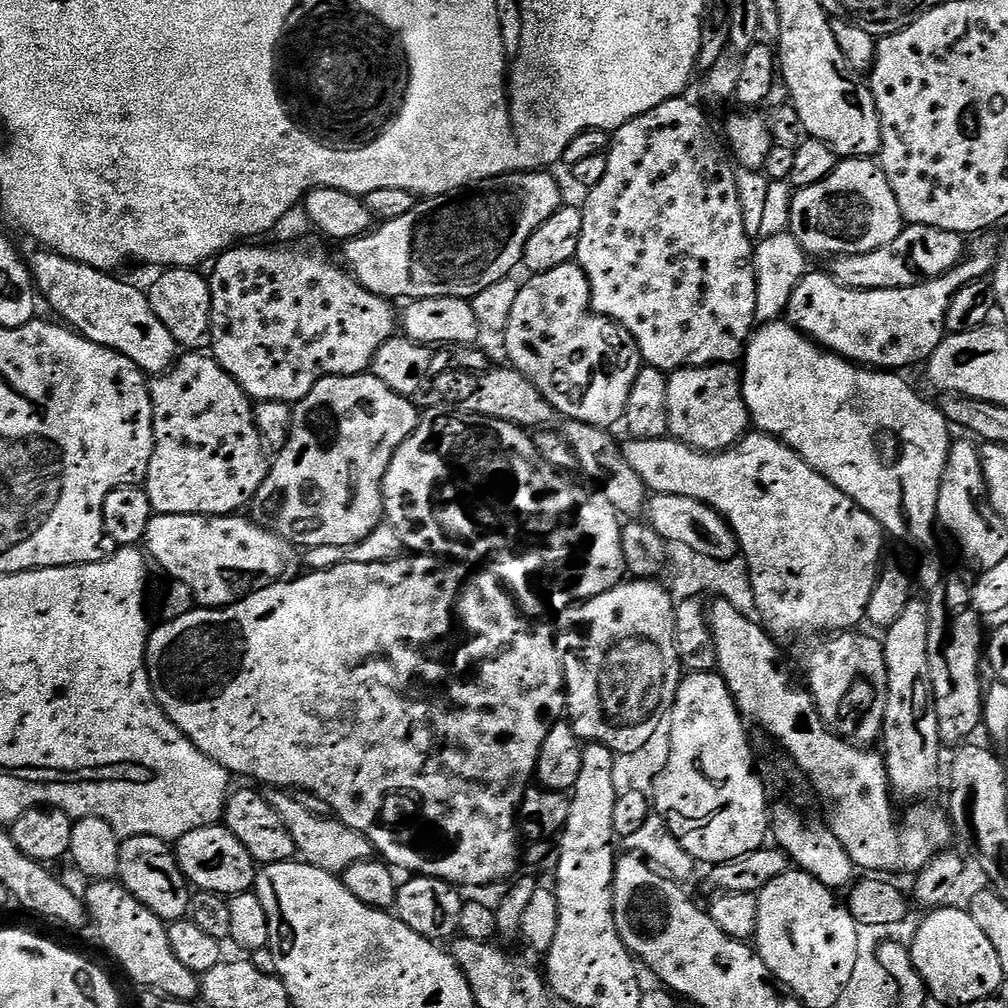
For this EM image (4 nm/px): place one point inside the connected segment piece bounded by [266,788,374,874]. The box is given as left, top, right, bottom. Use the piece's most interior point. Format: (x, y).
(324, 842)

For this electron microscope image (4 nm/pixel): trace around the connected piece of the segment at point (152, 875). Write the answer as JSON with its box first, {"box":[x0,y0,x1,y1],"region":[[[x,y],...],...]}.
{"box":[118,836,193,922],"region":[[[130,836],[121,839],[118,860],[119,881],[158,918],[165,922],[183,920],[189,915],[192,906],[193,889],[184,872],[178,866],[173,845],[162,838],[153,836]]]}

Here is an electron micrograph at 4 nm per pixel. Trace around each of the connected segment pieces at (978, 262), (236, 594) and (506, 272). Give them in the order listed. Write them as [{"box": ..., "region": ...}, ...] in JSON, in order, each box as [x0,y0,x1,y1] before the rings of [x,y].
[{"box":[786,234,998,370],"region":[[[992,234],[979,237],[976,245],[967,249],[966,255],[945,276],[928,280],[925,284],[898,290],[856,290],[842,287],[827,271],[809,271],[793,292],[786,311],[788,323],[795,324],[804,335],[815,340],[821,348],[852,361],[857,366],[871,366],[876,370],[904,370],[911,364],[923,365],[946,335],[946,314],[952,296],[962,286],[985,279],[996,264],[998,240]]]},{"box":[143,514,298,608],"region":[[[170,514],[169,516],[153,515],[150,526],[146,530],[143,543],[148,544],[146,552],[153,561],[160,563],[160,568],[164,572],[169,572],[171,579],[182,586],[190,586],[193,601],[197,605],[206,608],[225,608],[227,604],[237,604],[243,600],[249,592],[257,588],[265,588],[269,582],[285,579],[289,575],[288,572],[292,568],[292,559],[298,556],[297,549],[289,544],[287,540],[282,539],[278,534],[274,534],[270,530],[266,530],[262,525],[257,524],[255,520],[244,514],[233,514],[231,516],[179,516],[178,514]]]},{"box":[343,170,562,302],"region":[[[548,170],[539,172],[510,172],[506,176],[492,176],[489,180],[485,180],[482,184],[473,184],[467,190],[461,190],[455,195],[433,196],[431,198],[421,199],[414,206],[414,210],[410,210],[410,214],[402,214],[402,218],[394,218],[393,220],[383,221],[379,226],[373,227],[372,231],[366,236],[359,236],[353,240],[347,241],[343,245],[344,260],[349,272],[356,277],[366,290],[370,290],[379,296],[386,296],[389,300],[396,302],[411,302],[413,300],[425,300],[426,298],[442,298],[443,296],[462,296],[471,298],[482,294],[482,290],[486,290],[486,286],[494,286],[494,282],[498,282],[502,278],[513,275],[521,267],[524,251],[526,250],[526,242],[530,238],[530,234],[534,234],[534,230],[538,230],[538,226],[542,226],[542,222],[546,222],[546,218],[550,218],[550,214],[554,214],[562,206],[560,200],[560,184],[552,177],[553,173]]]}]

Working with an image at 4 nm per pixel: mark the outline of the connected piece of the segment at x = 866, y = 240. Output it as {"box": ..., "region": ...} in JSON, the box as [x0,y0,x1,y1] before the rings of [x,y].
{"box":[789,158,906,258],"region":[[[872,158],[841,159],[836,169],[826,178],[822,178],[822,182],[814,182],[814,186],[799,189],[792,198],[789,229],[804,251],[813,257],[816,255],[831,258],[846,254],[866,254],[870,250],[878,250],[878,246],[890,246],[890,242],[898,238],[898,234],[905,226],[906,221],[900,213],[898,198],[894,198],[894,190],[883,168]]]}

